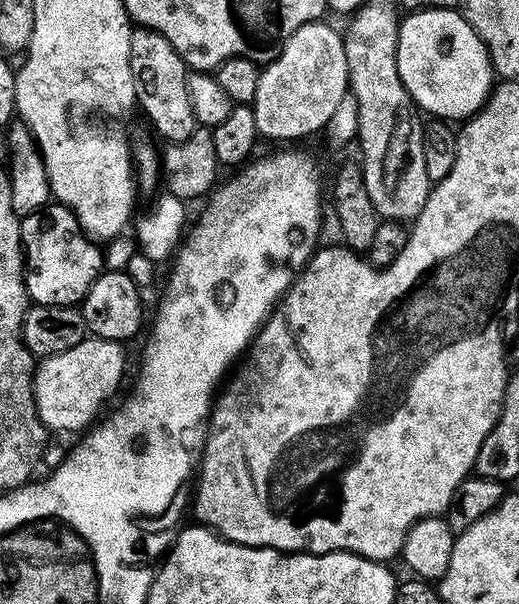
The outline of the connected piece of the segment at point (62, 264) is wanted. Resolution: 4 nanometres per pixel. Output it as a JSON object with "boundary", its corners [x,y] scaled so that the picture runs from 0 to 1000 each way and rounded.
{"boundary":[[[94,336],[50,356],[39,369],[39,394],[46,404],[46,467],[54,497],[71,505],[160,500],[170,477],[202,444],[195,407],[171,394],[150,363],[119,338]]]}

